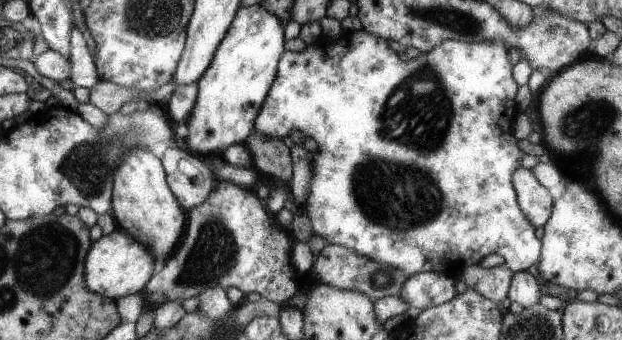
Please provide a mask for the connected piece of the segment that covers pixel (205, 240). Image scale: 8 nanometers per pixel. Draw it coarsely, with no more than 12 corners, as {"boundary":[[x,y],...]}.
{"boundary":[[214,182],[185,214],[147,305],[211,286],[285,302],[289,240],[259,198]]}

